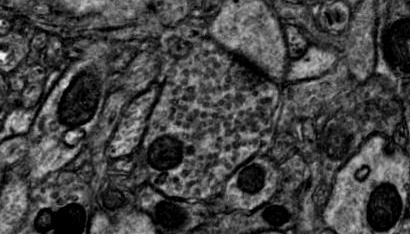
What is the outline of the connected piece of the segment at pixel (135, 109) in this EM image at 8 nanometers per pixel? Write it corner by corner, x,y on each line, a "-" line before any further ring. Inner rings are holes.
153,82
146,91
127,103
116,129
105,147
105,154
110,161
130,156
141,145
148,117
161,89
161,84

